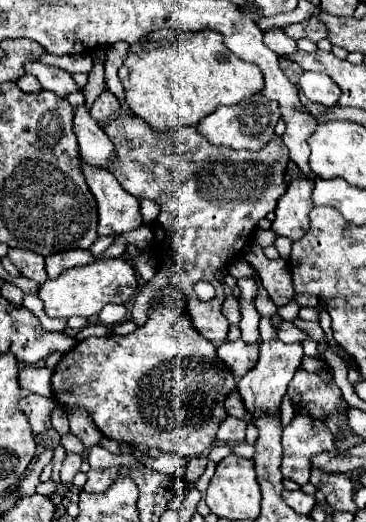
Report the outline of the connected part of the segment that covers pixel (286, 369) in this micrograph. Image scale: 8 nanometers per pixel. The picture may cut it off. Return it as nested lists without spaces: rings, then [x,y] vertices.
[[[272,340],[272,342],[262,342],[260,344],[260,356],[258,356],[256,366],[250,368],[250,372],[246,372],[236,384],[238,394],[244,402],[244,408],[252,416],[252,422],[258,420],[264,414],[278,414],[280,412],[282,398],[288,390],[290,380],[294,378],[294,372],[300,368],[302,356],[304,354],[302,354],[302,344],[300,342],[284,344],[280,340]]]

